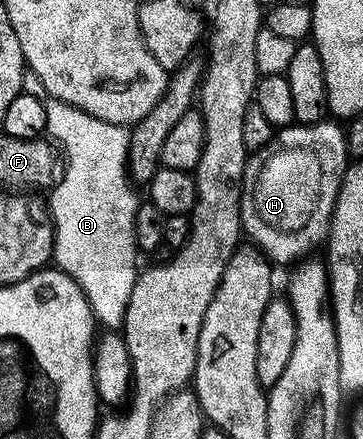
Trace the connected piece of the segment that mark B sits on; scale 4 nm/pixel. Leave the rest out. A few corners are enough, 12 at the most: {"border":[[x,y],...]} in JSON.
{"border":[[55,98],[52,262],[99,325],[138,275],[130,132]]}

